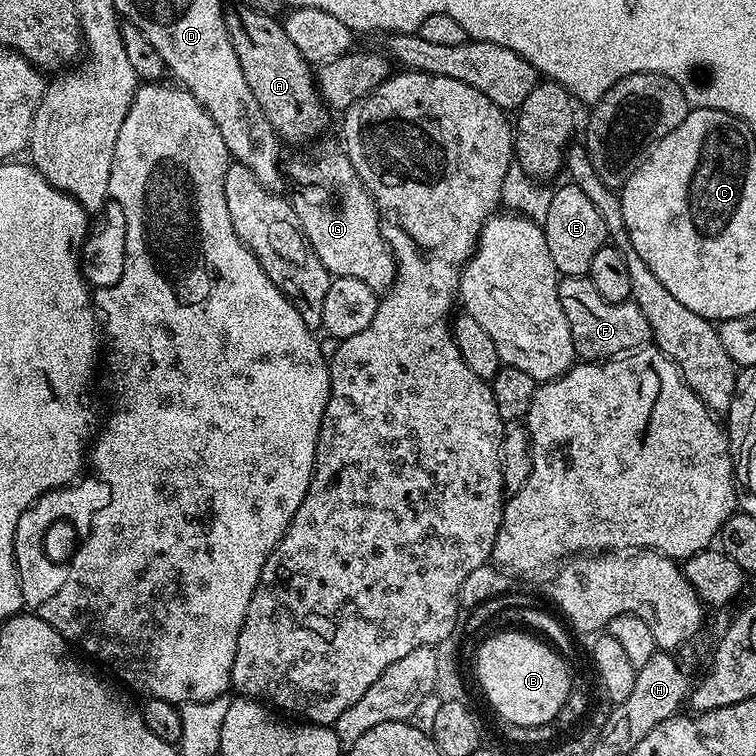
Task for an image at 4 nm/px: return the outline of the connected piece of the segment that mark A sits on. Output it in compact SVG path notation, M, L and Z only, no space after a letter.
M242 2L224 9L230 42L247 85L254 91L267 120L281 139L300 140L320 133L330 114L316 89L311 63L290 40L283 23L276 19L275 15L259 12Z

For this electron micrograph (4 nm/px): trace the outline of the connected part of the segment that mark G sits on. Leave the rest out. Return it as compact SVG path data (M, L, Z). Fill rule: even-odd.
M320 148L305 160L296 156L289 164L287 161L286 176L296 183L290 195L296 219L328 273L333 277L358 278L358 282L366 282L378 294L387 292L396 280L396 259L380 233L376 200L366 190L362 178L358 178L348 155L343 150Z

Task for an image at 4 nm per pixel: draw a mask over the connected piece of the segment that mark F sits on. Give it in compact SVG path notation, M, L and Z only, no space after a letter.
M566 276L558 286L558 302L562 302L562 314L570 322L570 334L574 338L576 355L584 362L603 362L631 354L652 340L652 330L639 306L632 300L620 304L606 302L591 280L583 276Z

